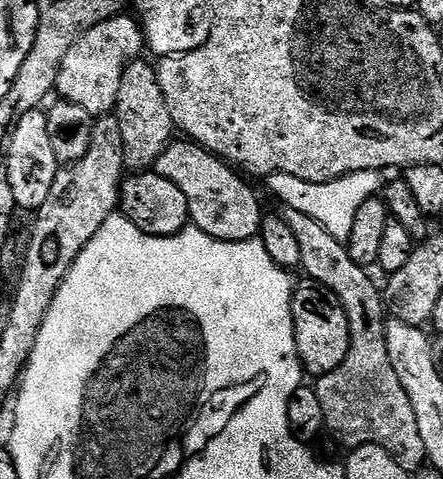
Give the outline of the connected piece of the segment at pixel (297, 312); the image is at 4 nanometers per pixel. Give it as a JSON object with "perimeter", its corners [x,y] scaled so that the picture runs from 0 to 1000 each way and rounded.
{"perimeter":[[[695,580],[668,587],[657,630],[661,658],[661,687],[666,689],[666,722],[670,749],[682,770],[698,777],[707,789],[722,789],[747,781],[783,747],[788,729],[788,674],[783,656],[774,647],[774,630],[756,622],[756,614],[720,589]]]}

